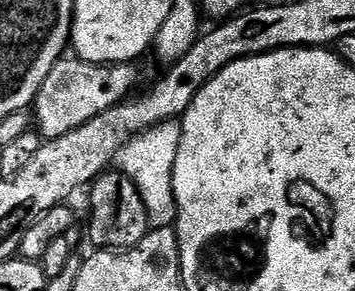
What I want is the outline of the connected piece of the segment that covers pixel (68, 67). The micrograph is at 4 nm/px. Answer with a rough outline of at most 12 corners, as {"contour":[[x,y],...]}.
{"contour":[[62,59],[31,106],[42,138],[120,105],[136,64]]}

